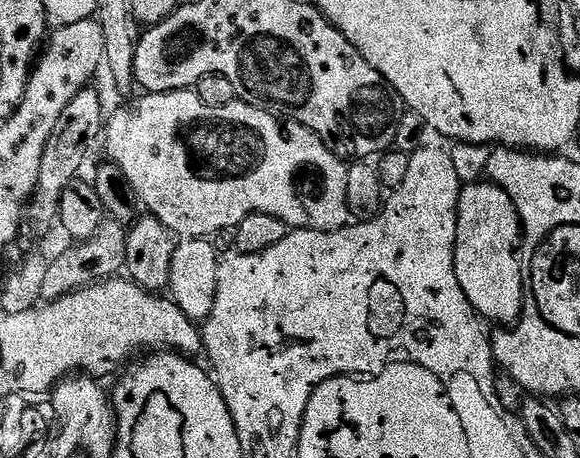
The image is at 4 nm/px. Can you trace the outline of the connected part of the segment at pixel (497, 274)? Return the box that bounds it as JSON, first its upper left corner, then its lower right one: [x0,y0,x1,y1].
[456,179,522,327]

